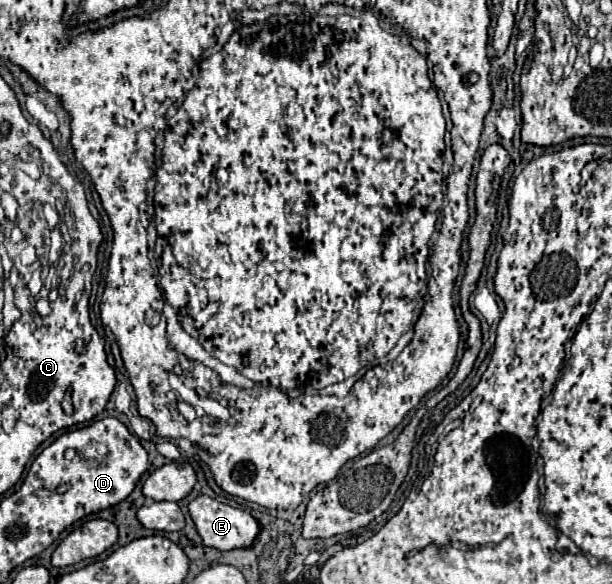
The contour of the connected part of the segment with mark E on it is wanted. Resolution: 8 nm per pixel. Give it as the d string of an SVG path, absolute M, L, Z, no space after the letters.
M197 496L189 504L189 512L191 512L191 518L193 518L195 526L197 526L199 536L203 538L203 544L211 546L211 548L217 548L217 550L247 548L247 546L253 544L253 540L259 534L259 524L249 512L233 508L233 506L227 506L227 504L221 504L217 500L209 498L209 496Z

